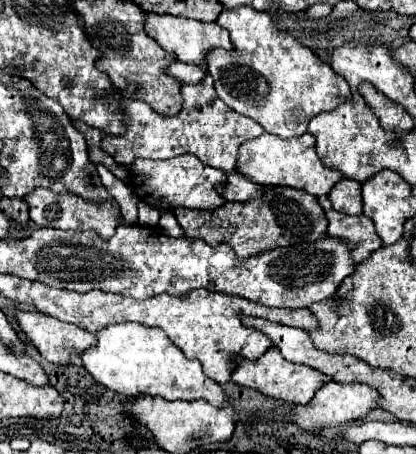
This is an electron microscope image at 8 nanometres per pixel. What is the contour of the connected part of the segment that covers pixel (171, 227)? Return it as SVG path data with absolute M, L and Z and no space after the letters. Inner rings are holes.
M163 212L157 226L159 226L161 232L167 234L167 236L173 236L173 238L181 238L181 236L183 236L183 230L179 228L179 224L177 224L173 212Z

